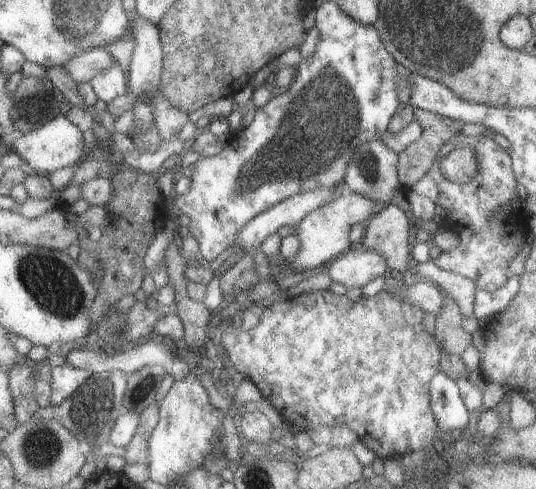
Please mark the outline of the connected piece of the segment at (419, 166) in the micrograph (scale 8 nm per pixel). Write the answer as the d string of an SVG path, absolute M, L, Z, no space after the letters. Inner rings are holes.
M413 107L413 119L421 126L421 136L397 154L396 178L403 190L419 181L438 160L438 149L459 132L463 123Z

